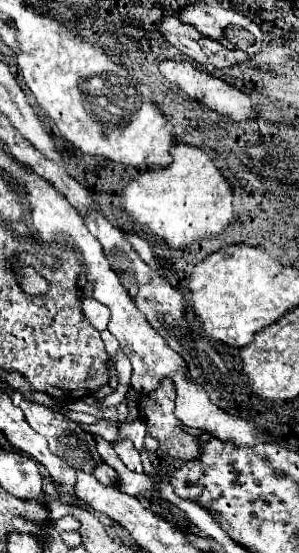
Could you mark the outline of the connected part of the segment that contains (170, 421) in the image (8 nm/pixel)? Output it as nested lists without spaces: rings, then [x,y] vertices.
[[[169,379],[161,383],[161,389],[149,393],[149,401],[143,401],[141,419],[147,431],[159,441],[161,451],[173,459],[195,459],[199,457],[199,441],[181,429],[181,421],[173,415],[175,409],[175,387]]]

